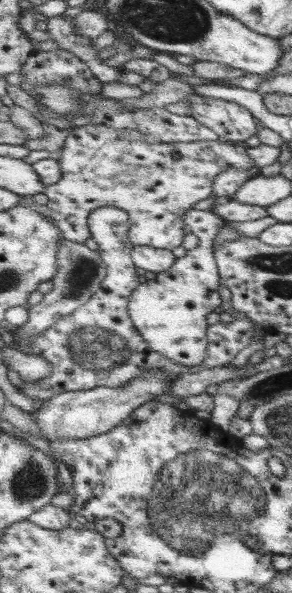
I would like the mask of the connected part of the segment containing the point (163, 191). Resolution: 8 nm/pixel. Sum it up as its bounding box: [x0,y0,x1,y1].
[46,123,256,250]

